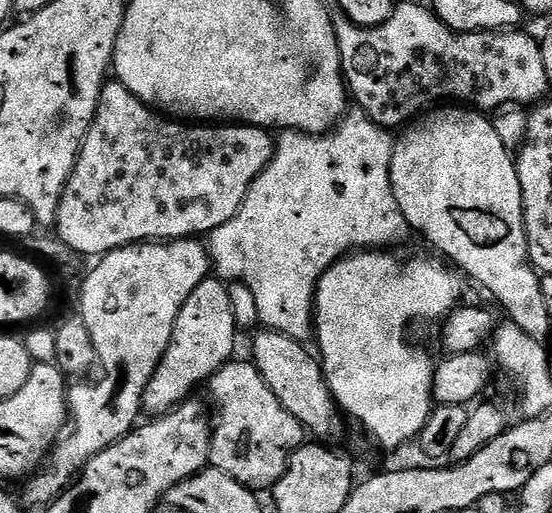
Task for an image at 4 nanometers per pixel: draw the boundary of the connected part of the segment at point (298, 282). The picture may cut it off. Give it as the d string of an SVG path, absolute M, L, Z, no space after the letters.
M349 108L331 133L313 135L284 131L279 136L272 162L258 179L254 179L234 219L207 234L206 244L217 278L228 283L241 281L250 287L258 303L260 325L304 343L314 333L316 285L324 272L353 251L400 247L396 245L410 236L410 230L390 183L393 134L375 125L363 109Z

